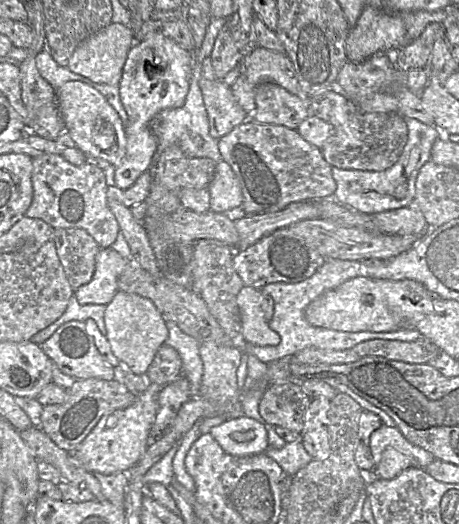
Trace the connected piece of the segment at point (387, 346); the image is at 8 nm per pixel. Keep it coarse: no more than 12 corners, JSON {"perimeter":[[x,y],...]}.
{"perimeter":[[421,336],[415,341],[372,339],[352,351],[426,364],[441,350]]}

